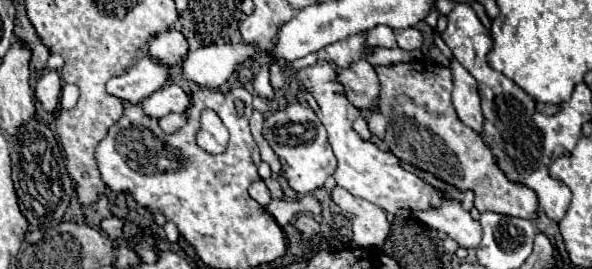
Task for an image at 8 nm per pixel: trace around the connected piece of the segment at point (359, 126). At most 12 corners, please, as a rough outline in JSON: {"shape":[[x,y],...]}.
{"shape":[[364,115],[356,117],[352,127],[364,141],[372,139]]}

